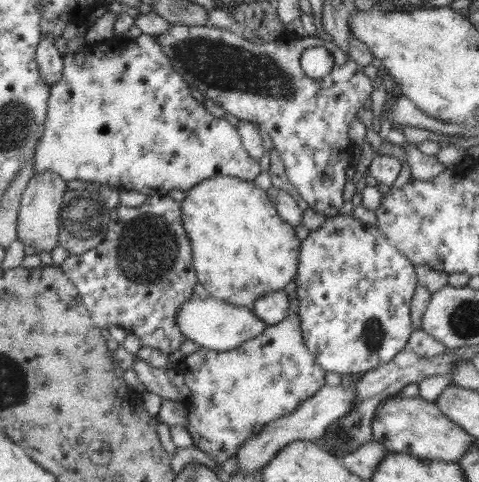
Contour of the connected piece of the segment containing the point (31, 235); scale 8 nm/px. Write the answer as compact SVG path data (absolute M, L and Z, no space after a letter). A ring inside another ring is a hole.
M51 170L34 173L21 194L18 212L17 239L24 245L34 246L37 252L52 252L58 245L62 201L66 192L66 180Z

